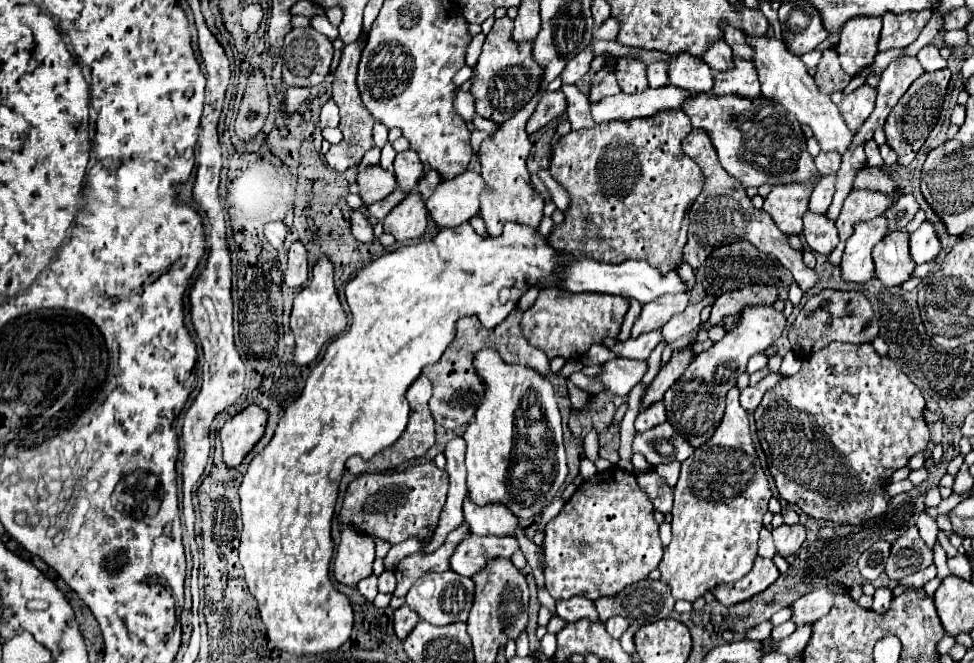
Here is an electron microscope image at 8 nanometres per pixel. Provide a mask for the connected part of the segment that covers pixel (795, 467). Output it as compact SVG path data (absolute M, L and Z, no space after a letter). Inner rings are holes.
M830 342L826 348L816 352L810 360L804 360L800 372L782 378L782 382L778 382L772 390L768 390L768 394L764 394L760 406L754 410L754 420L756 420L756 428L758 428L760 446L762 446L764 454L766 454L766 460L768 460L768 470L774 476L774 482L776 482L780 498L784 498L786 502L798 506L802 512L806 512L806 514L810 514L814 518L824 518L824 520L832 520L832 522L838 522L838 524L842 524L842 522L858 524L862 520L876 518L876 516L880 516L886 510L888 502L886 502L884 490L880 486L882 480L888 478L894 470L904 468L908 458L912 458L914 454L918 454L918 452L922 452L926 448L928 438L930 438L930 430L928 430L928 424L924 420L924 408L926 408L926 402L924 402L924 396L920 394L918 386L914 386L908 380L908 376L896 366L896 362L892 362L890 358L878 356L876 350L872 348L872 344ZM838 474L852 482L852 492L848 492L848 494L834 494L838 490Z

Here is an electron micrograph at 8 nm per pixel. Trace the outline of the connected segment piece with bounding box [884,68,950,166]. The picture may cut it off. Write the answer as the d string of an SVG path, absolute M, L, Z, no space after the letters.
M948 68L938 70L938 72L926 72L908 88L908 94L904 94L904 98L900 98L902 102L898 102L892 108L892 114L888 116L884 130L886 130L888 146L898 154L898 164L908 166L914 160L920 146L926 142L932 128L936 126L944 96L946 96L948 82L950 82L950 70Z

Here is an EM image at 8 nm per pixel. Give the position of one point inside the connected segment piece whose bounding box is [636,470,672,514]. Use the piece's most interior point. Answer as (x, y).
(658, 491)

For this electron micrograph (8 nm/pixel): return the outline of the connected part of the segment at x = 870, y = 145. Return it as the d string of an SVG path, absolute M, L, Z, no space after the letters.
M868 140L864 148L866 148L868 166L882 166L882 164L884 164L884 160L882 160L882 156L880 156L880 152L878 152L878 144L876 144L874 140Z

